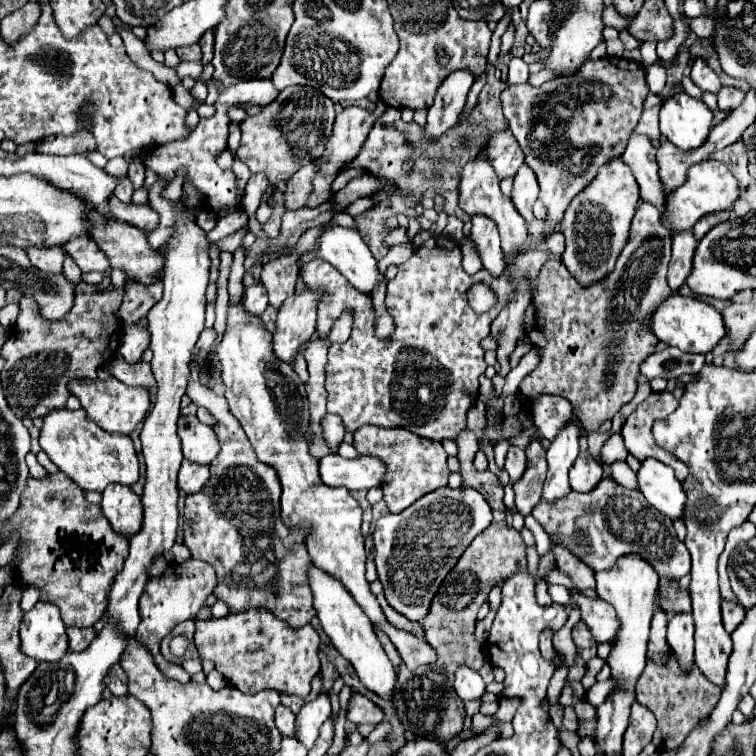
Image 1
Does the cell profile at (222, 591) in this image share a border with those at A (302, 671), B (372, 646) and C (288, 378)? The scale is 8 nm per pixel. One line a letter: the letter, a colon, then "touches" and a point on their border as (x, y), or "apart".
A: touches (274, 615)
B: touches (312, 594)
C: touches (255, 453)

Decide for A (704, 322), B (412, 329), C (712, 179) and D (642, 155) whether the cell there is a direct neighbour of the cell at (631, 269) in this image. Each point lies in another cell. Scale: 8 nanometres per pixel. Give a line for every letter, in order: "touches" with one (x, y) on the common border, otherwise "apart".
A: touches (652, 318)
B: touches (538, 272)
C: touches (665, 225)
D: touches (652, 205)

